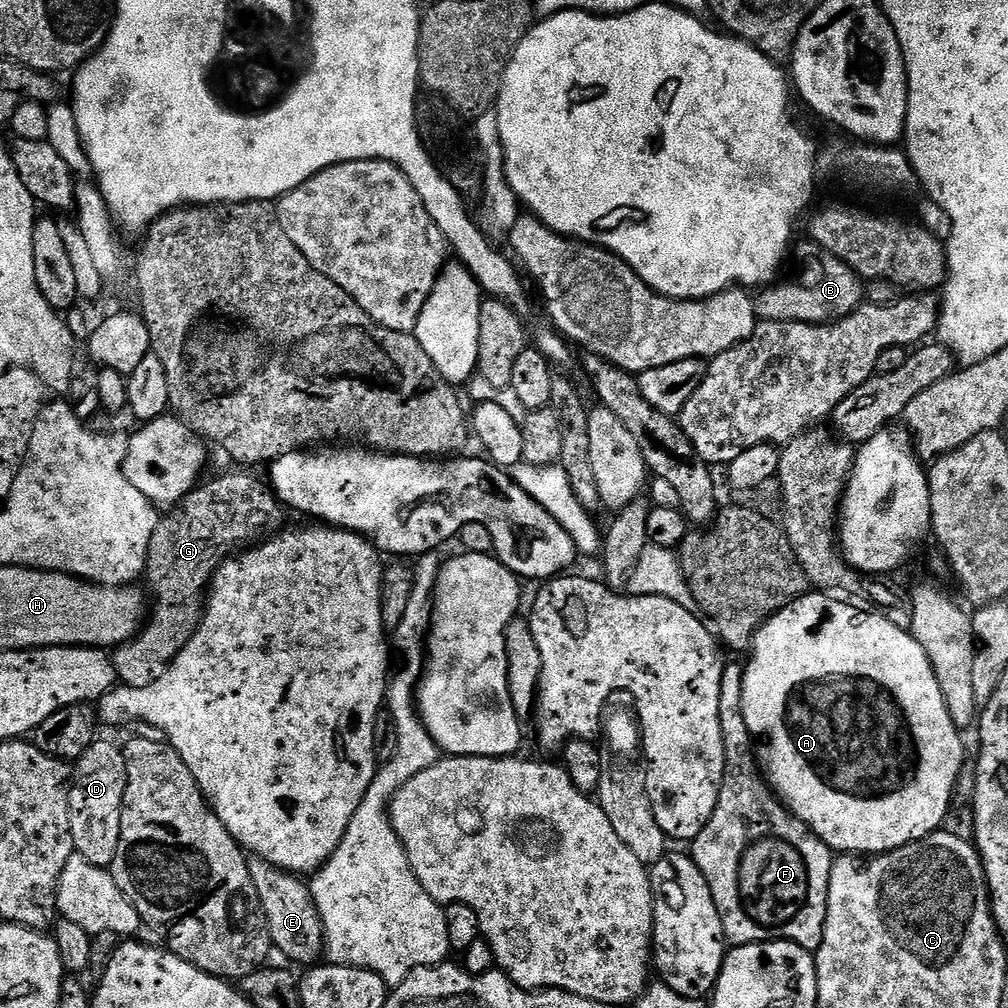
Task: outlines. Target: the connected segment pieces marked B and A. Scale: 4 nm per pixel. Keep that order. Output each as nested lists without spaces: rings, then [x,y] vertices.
[[[797,243],[794,256],[800,259],[800,284],[773,283],[755,293],[752,305],[760,320],[770,322],[806,322],[807,324],[832,324],[846,318],[864,300],[864,284],[842,258],[824,251],[817,244]]]
[[[819,590],[799,596],[792,605],[771,616],[756,632],[747,657],[749,660],[744,664],[742,682],[742,714],[746,714],[746,726],[750,726],[750,734],[758,741],[758,760],[767,783],[784,807],[836,854],[893,852],[926,838],[932,832],[941,831],[944,819],[952,809],[959,772],[966,759],[961,729],[957,728],[954,718],[950,718],[942,686],[934,674],[934,666],[930,666],[930,658],[926,658],[926,650],[918,646],[909,629],[894,626],[894,622],[879,611],[863,612],[860,608],[863,607]]]

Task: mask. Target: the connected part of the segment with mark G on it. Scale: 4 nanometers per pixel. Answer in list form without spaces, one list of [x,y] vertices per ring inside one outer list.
[[[247,471],[228,472],[217,480],[201,483],[167,514],[161,515],[156,524],[154,538],[150,538],[148,561],[144,567],[147,587],[150,589],[154,607],[150,619],[143,629],[126,644],[121,644],[111,653],[116,679],[126,688],[145,688],[150,682],[158,682],[162,674],[174,662],[174,658],[192,640],[200,617],[204,615],[204,601],[212,575],[218,571],[225,560],[277,535],[285,527],[286,509],[276,498],[275,492],[267,483],[247,476]]]

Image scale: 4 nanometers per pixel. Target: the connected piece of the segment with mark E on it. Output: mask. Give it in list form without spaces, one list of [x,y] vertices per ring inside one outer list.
[[[249,859],[248,869],[268,923],[268,936],[272,939],[273,949],[277,953],[280,951],[286,959],[297,960],[303,966],[319,961],[319,956],[324,952],[324,928],[320,925],[320,915],[312,902],[309,885],[305,881],[303,884],[299,875],[284,872],[265,860]]]

